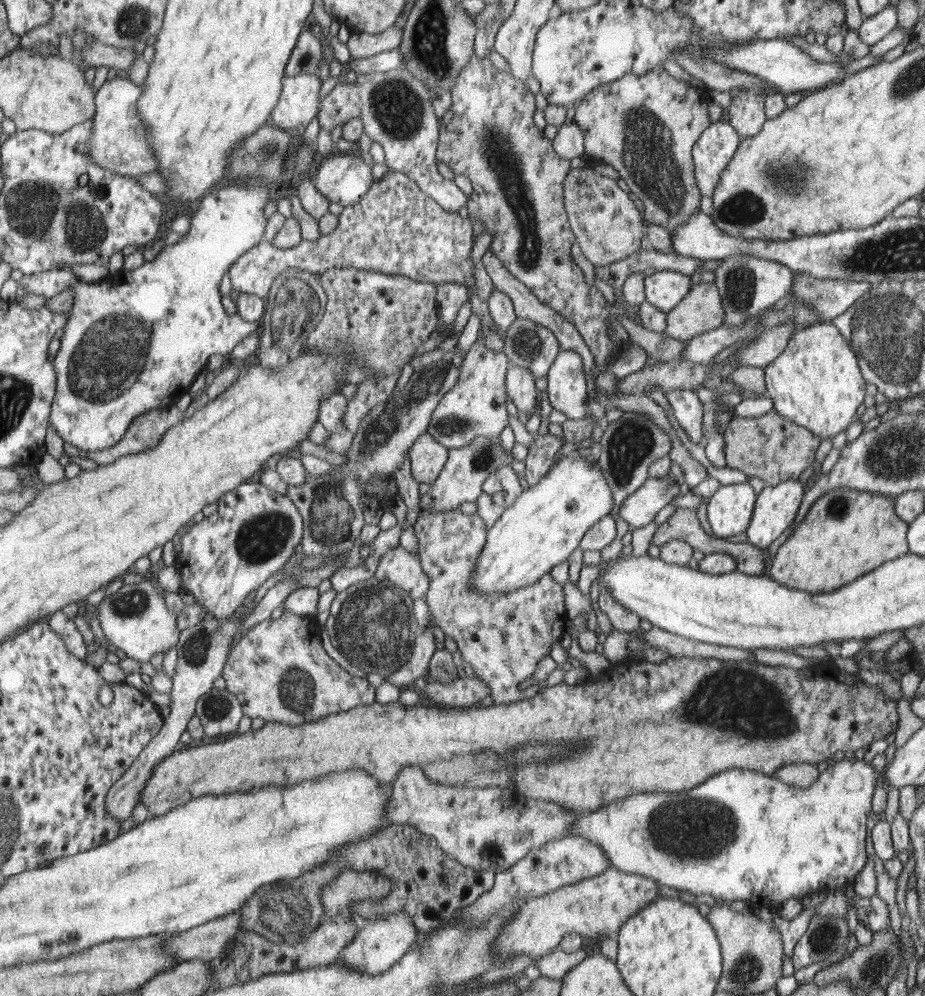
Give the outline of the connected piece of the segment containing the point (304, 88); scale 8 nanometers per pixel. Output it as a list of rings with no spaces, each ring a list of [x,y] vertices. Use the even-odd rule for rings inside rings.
[[[316,75],[286,76],[279,103],[272,111],[270,123],[276,128],[296,130],[300,124],[308,124],[319,113],[320,80]]]

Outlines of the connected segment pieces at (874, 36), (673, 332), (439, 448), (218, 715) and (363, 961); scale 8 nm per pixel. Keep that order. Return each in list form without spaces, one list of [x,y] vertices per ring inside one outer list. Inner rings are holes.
[[[888,4],[882,12],[868,17],[858,28],[858,37],[863,44],[872,47],[885,38],[898,25],[898,6]]]
[[[694,284],[690,294],[671,312],[666,313],[666,329],[663,334],[685,342],[718,328],[724,322],[726,322],[726,310],[718,288],[712,284]]]
[[[426,432],[410,447],[410,466],[416,482],[431,484],[447,464],[450,449]]]
[[[215,689],[200,698],[195,716],[204,727],[204,736],[224,736],[234,732],[242,718],[241,701],[228,689]]]
[[[407,912],[388,913],[388,915],[376,917],[376,919],[368,919],[362,921],[354,942],[350,942],[346,946],[345,955],[340,961],[356,971],[380,975],[380,973],[391,970],[392,966],[400,962],[400,959],[411,950],[419,937],[415,921]]]

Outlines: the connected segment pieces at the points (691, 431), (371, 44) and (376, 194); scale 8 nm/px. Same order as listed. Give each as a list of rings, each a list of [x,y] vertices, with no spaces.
[[[672,390],[666,395],[680,426],[688,434],[692,442],[705,442],[702,415],[706,407],[693,390]]]
[[[394,26],[378,35],[353,31],[346,44],[352,58],[368,58],[372,54],[386,52],[390,47],[398,48],[402,38],[402,28]]]
[[[388,168],[381,179],[372,183],[372,190],[360,202],[347,206],[338,217],[334,231],[310,242],[302,239],[297,246],[282,249],[271,242],[262,240],[251,251],[246,252],[232,264],[227,272],[232,289],[236,292],[256,294],[265,300],[275,279],[289,270],[302,270],[321,276],[334,268],[360,268],[364,271],[387,273],[388,275],[408,276],[412,280],[434,284],[463,284],[474,282],[475,264],[470,254],[473,248],[472,222],[463,219],[458,212],[448,212],[431,196],[428,196],[410,176],[404,172],[394,172]]]

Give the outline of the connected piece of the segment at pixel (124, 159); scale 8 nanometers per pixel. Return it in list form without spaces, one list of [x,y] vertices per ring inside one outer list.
[[[126,77],[109,79],[96,91],[95,134],[92,134],[91,142],[84,143],[84,150],[92,154],[96,164],[122,176],[137,177],[158,170],[156,152],[152,152],[152,144],[148,142],[148,128],[140,118],[142,93],[144,86],[134,84]]]

